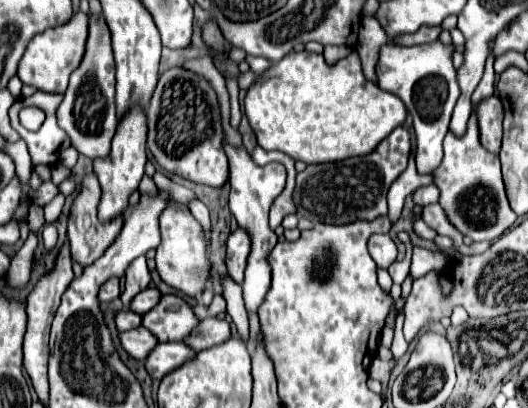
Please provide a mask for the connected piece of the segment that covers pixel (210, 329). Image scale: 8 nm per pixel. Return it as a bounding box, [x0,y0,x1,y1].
[184,317,230,351]

